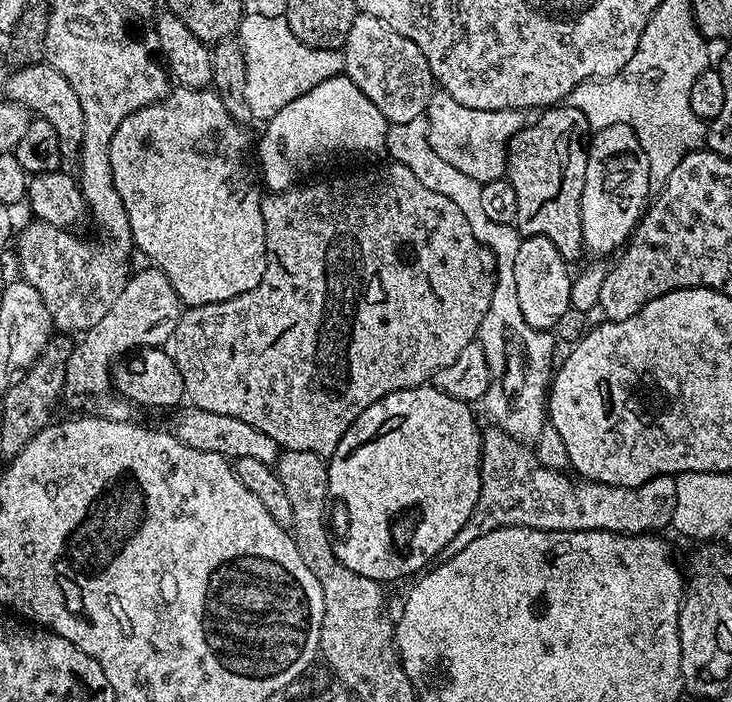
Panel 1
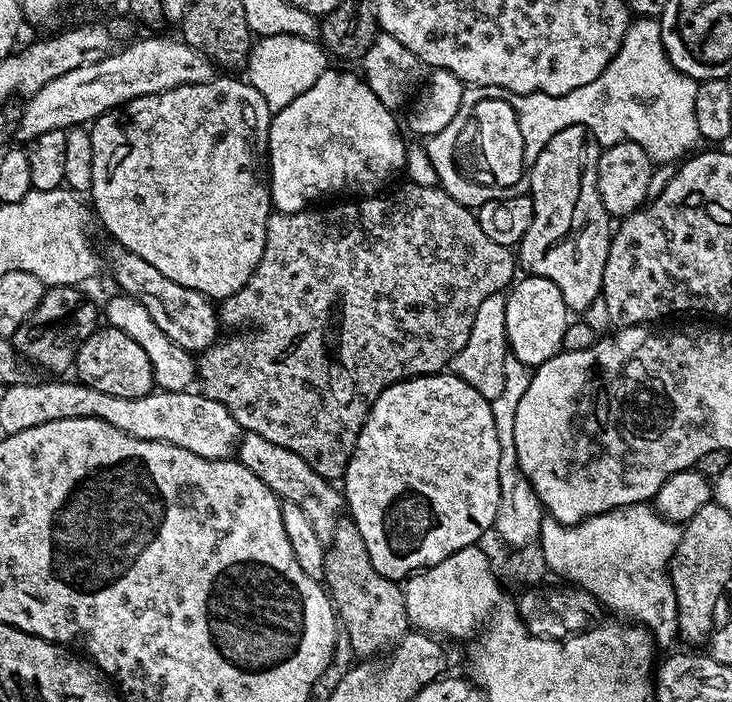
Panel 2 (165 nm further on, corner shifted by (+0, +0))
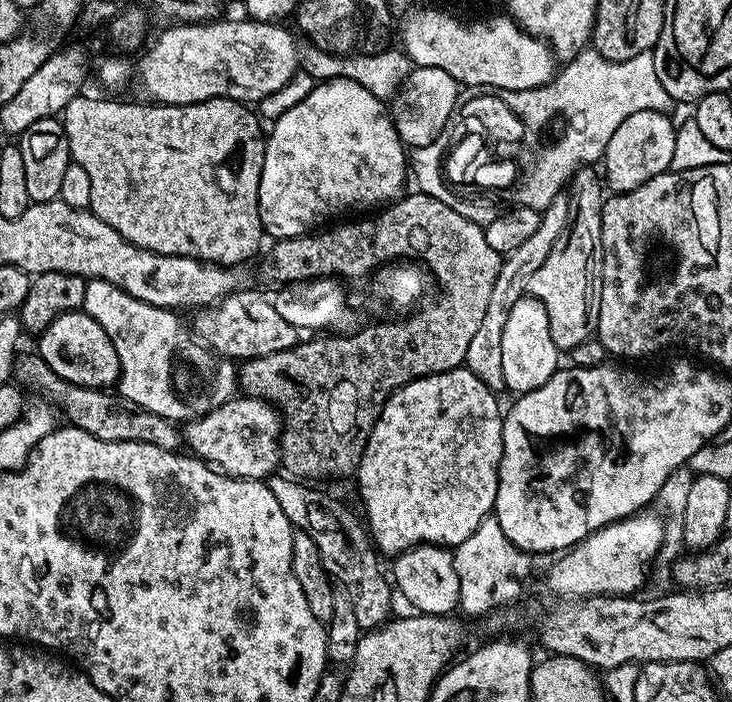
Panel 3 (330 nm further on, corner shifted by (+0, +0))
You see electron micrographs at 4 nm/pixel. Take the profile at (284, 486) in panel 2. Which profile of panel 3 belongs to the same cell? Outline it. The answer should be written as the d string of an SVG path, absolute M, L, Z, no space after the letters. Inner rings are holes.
M273 474L267 477L268 489L278 498L282 506L282 514L292 524L293 529L303 530L314 538L320 551L320 564L328 571L329 576L342 589L343 595L354 602L354 614L358 618L358 626L362 630L381 628L387 624L392 612L392 596L394 588L389 577L380 569L381 557L374 547L365 525L356 521L352 512L347 512L340 504L331 504L323 500L316 492L307 488L307 483L287 475Z

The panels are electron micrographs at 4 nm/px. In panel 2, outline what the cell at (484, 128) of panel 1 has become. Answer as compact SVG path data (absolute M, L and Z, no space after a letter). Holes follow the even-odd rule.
M636 18L629 23L618 54L608 63L606 70L602 70L602 74L594 78L594 82L586 82L586 86L578 86L578 90L570 90L565 96L551 96L541 92L522 95L509 92L500 86L467 85L462 96L462 106L458 108L453 120L438 134L430 136L424 147L444 192L450 194L460 205L475 210L486 202L520 196L516 186L504 189L493 184L486 186L470 180L461 180L455 176L454 152L458 136L466 122L469 123L473 117L474 106L480 100L502 99L514 108L525 143L525 161L536 160L546 142L550 142L550 138L554 138L558 130L581 124L588 128L597 145L615 146L629 140L642 146L653 165L657 166L672 164L687 157L701 143L698 122L694 118L696 85L697 81L683 76L670 62L662 46L659 19Z

